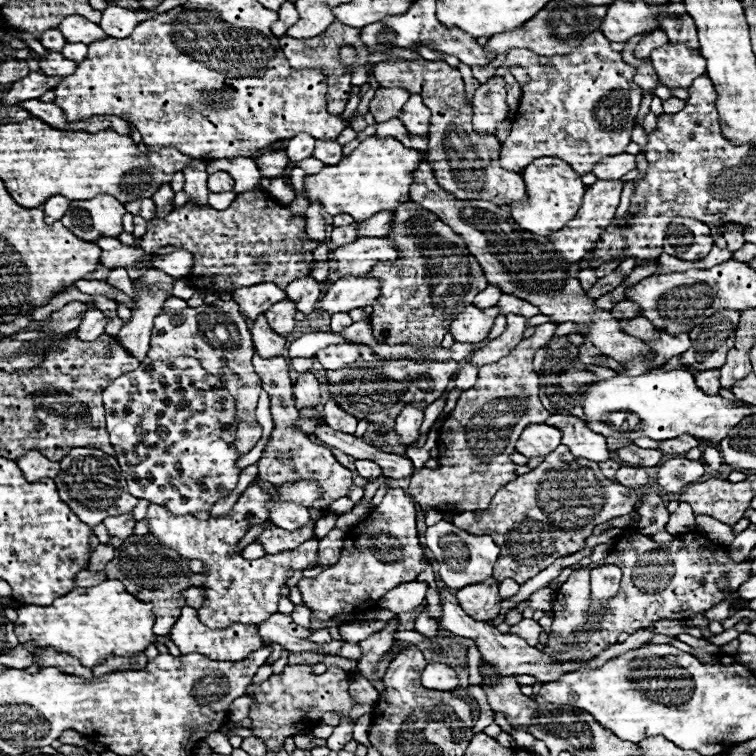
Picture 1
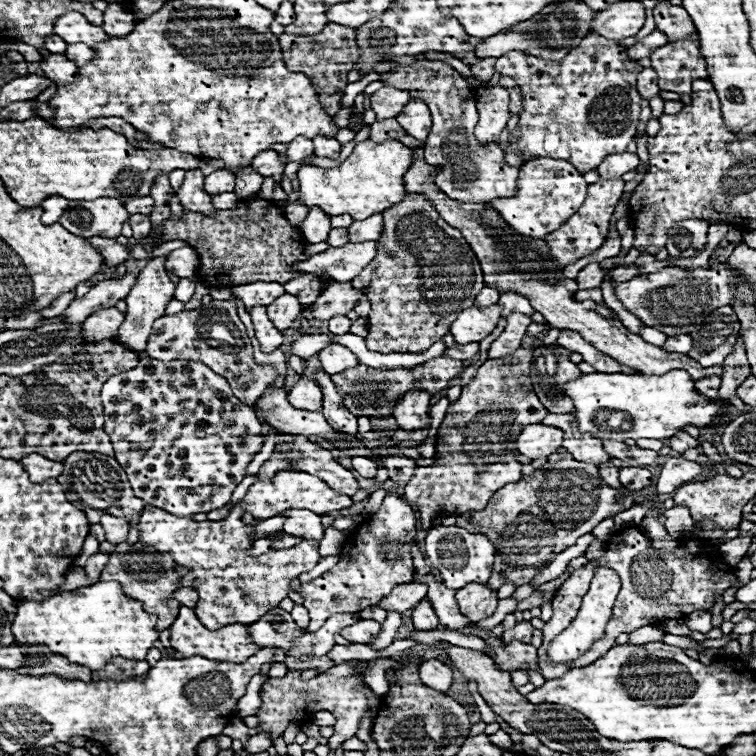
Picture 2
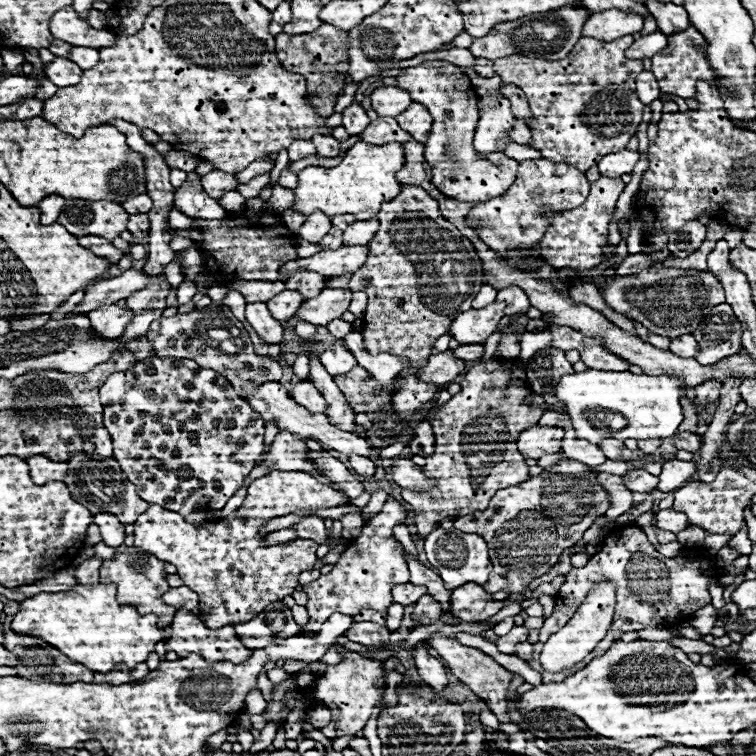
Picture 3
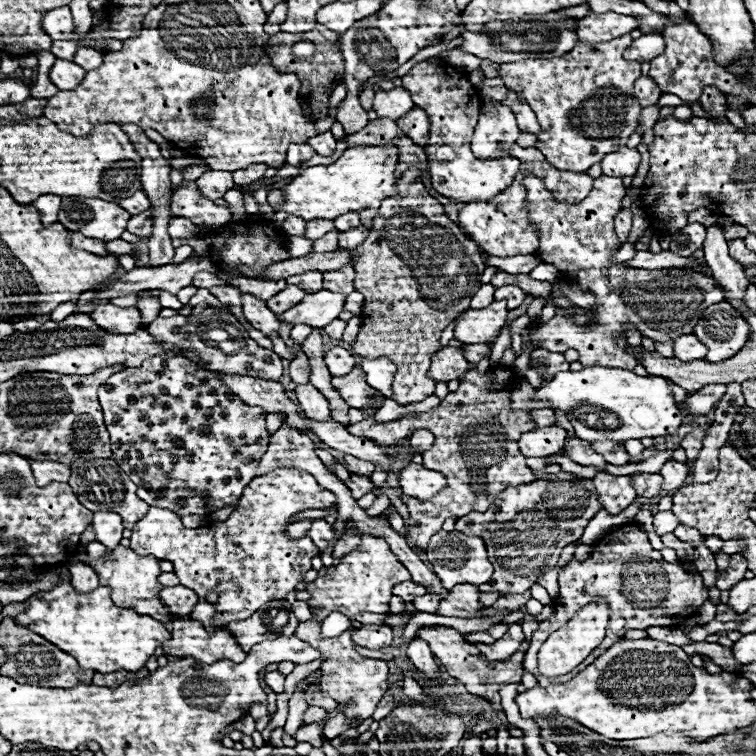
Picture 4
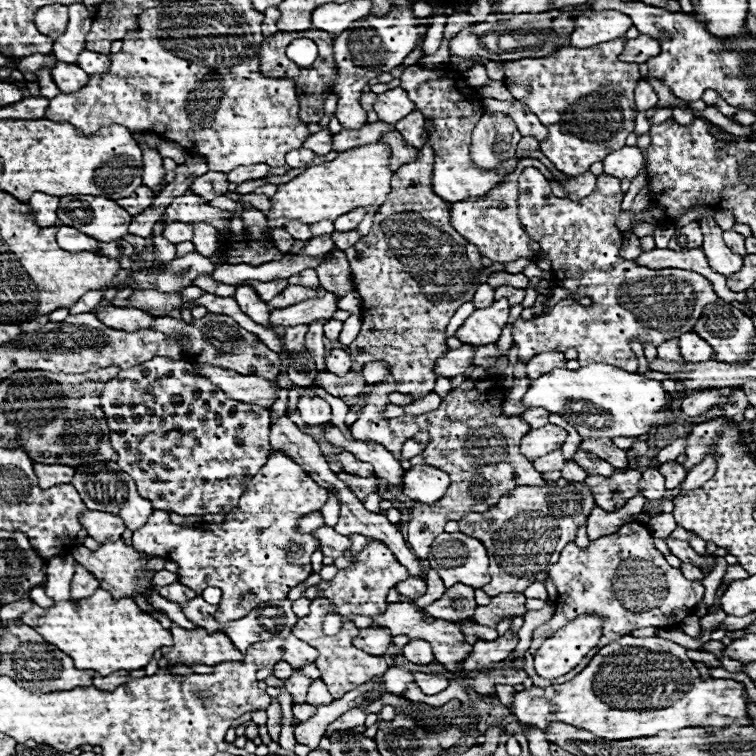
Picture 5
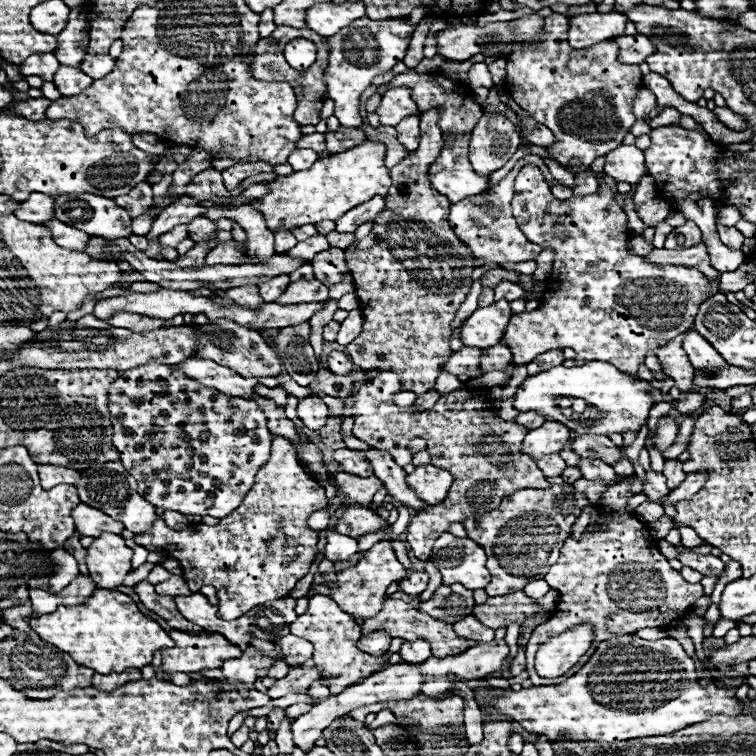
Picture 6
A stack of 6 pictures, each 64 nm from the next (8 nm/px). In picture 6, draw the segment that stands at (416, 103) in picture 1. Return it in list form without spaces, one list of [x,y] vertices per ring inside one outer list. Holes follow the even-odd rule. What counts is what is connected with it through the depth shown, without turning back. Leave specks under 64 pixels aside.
[[[404,118],[404,122],[400,122],[396,126],[396,132],[398,132],[398,142],[408,150],[408,152],[414,152],[418,142],[420,142],[420,128],[418,128],[418,122],[420,118]]]

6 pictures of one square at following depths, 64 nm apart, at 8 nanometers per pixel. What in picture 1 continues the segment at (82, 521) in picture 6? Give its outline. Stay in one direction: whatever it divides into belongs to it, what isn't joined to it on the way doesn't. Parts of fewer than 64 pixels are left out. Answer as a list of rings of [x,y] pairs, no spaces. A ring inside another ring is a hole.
[[[120,514],[120,516],[108,516],[104,518],[102,522],[108,530],[108,534],[112,538],[120,538],[120,540],[126,540],[128,536],[132,536],[134,532],[134,516],[132,514]]]

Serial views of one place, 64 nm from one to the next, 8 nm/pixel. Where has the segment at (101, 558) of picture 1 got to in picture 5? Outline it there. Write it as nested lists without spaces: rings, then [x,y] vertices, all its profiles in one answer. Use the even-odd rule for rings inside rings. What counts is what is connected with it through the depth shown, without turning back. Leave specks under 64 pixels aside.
[[[76,564],[76,574],[72,578],[72,586],[70,586],[70,596],[72,600],[80,600],[80,598],[88,598],[96,592],[98,588],[98,580],[80,564]]]

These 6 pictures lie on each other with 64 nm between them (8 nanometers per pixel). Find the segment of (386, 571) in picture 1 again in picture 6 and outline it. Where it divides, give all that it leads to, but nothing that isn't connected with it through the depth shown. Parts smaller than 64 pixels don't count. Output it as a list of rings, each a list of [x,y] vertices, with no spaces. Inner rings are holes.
[[[378,542],[374,544],[360,560],[354,568],[346,568],[342,572],[338,572],[338,590],[332,590],[332,600],[348,614],[352,616],[360,616],[360,618],[368,618],[376,612],[380,612],[382,600],[386,598],[386,588],[392,582],[400,582],[406,578],[406,568],[398,562],[390,542]]]

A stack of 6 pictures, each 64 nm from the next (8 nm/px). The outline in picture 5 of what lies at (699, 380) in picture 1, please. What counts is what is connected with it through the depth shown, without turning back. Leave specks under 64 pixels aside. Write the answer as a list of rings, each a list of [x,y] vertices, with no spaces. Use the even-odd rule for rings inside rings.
[[[712,388],[712,390],[704,390],[704,392],[696,392],[696,394],[688,394],[684,400],[682,400],[682,404],[680,404],[680,408],[682,408],[682,412],[686,412],[686,414],[702,414],[702,412],[706,412],[710,406],[714,406],[716,402],[718,402],[718,398],[720,396],[730,396],[732,394],[733,389],[728,388]]]

